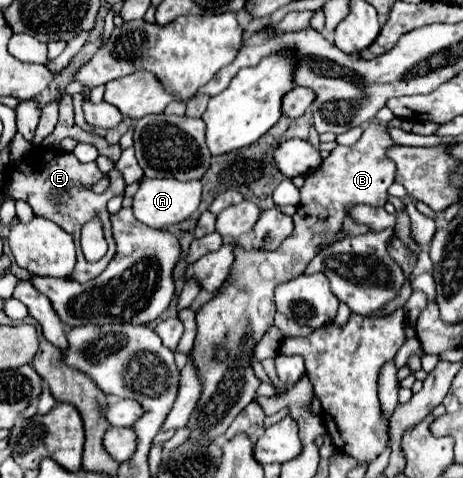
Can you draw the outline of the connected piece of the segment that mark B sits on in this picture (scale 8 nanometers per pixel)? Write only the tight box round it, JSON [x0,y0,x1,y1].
[188,123,394,439]

